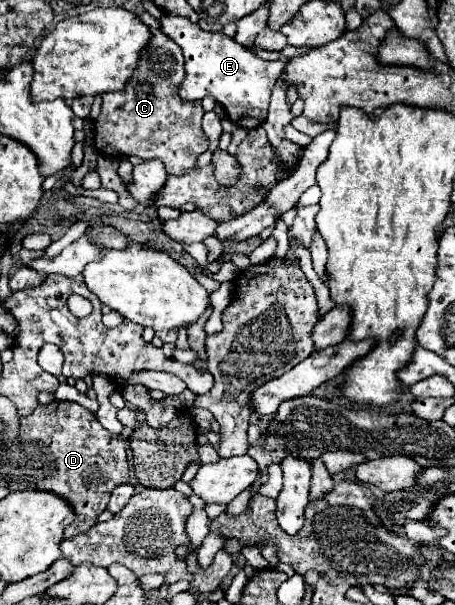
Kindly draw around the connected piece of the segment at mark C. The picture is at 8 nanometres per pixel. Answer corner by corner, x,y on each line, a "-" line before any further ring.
151,29
153,41
143,51
135,75
129,79
127,87
119,93
105,93
101,115
95,119
95,147
107,155
137,155
141,159
161,159
169,175
185,175
195,167
197,157
207,151
207,137
201,129
203,107
201,101
183,101
179,97
179,85
185,79
185,59
181,47
173,43
163,31

